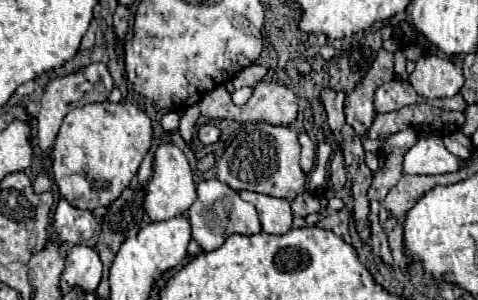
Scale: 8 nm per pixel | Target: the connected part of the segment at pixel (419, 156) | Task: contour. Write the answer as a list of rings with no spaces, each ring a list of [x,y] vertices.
[[[430,136],[430,138],[420,138],[404,154],[402,166],[406,174],[434,176],[434,174],[456,172],[460,168],[460,160],[446,150],[446,146],[442,144],[442,138]]]

